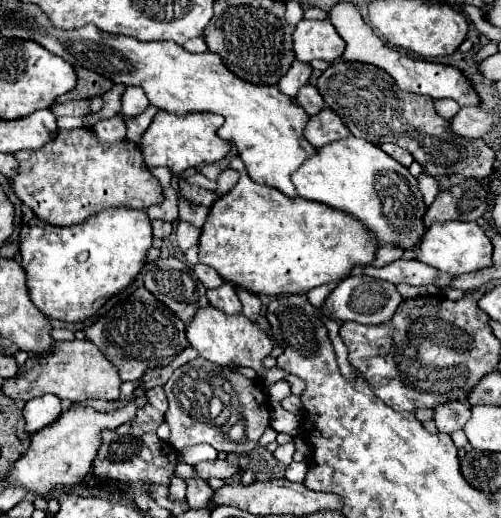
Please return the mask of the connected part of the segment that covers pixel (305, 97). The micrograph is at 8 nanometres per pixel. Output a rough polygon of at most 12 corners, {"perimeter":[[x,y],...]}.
{"perimeter":[[306,85],[298,99],[308,115],[324,109],[324,99],[314,85]]}

